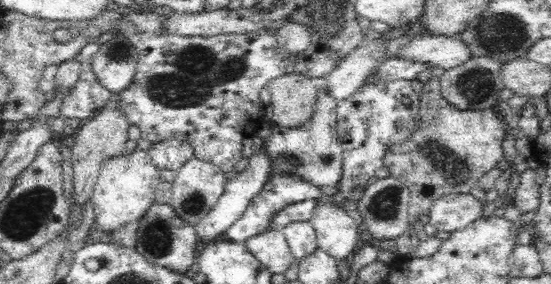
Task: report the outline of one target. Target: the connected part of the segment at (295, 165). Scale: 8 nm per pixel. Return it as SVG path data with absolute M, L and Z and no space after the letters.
M325 80L320 81L319 86L319 98L312 119L296 130L274 126L272 134L264 140L263 147L271 158L271 176L291 174L314 186L336 187L343 169L343 149L336 129L338 101L328 95Z

